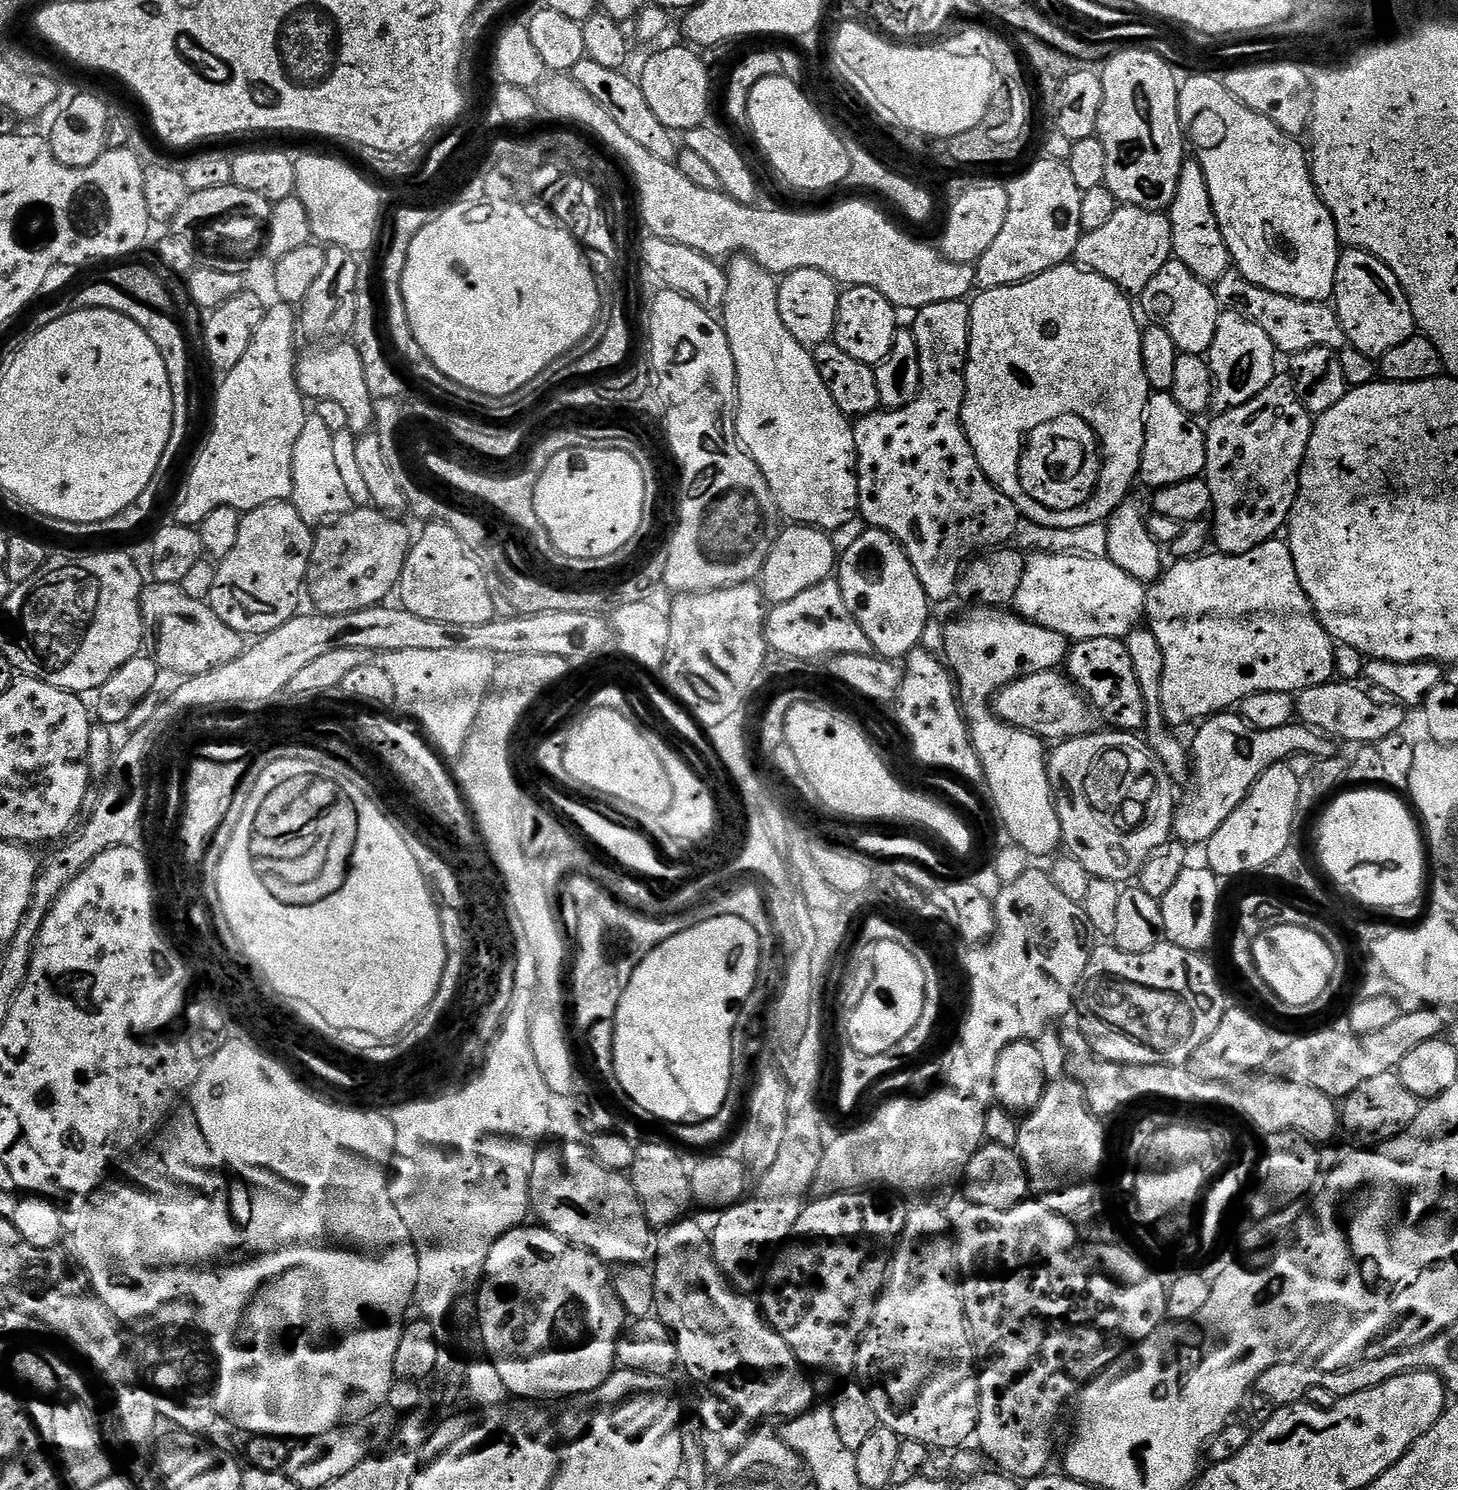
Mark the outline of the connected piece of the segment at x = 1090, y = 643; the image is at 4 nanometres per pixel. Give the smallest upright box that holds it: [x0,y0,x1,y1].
[1066,638,1146,733]

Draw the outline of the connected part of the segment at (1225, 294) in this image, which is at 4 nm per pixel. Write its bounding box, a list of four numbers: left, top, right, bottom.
[1214,266,1345,354]

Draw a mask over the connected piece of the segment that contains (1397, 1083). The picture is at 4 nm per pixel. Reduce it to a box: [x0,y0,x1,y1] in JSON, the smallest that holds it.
[1338,1071,1421,1150]

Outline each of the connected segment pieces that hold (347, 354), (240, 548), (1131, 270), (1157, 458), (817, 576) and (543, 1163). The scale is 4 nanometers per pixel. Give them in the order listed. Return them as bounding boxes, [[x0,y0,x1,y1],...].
[[296,342,376,438],[207,502,313,638],[1075,204,1173,298],[1139,392,1206,490],[758,526,838,606],[530,1142,654,1264]]

